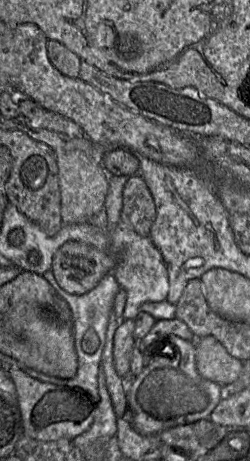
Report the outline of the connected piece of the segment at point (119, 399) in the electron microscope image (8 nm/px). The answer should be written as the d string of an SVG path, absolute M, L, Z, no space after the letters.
M112 309L109 315L106 342L101 364L104 368L107 388L110 393L112 407L117 419L123 418L128 407L127 381L125 378L118 375L114 363L114 335L118 326L120 325L117 325L117 317Z

